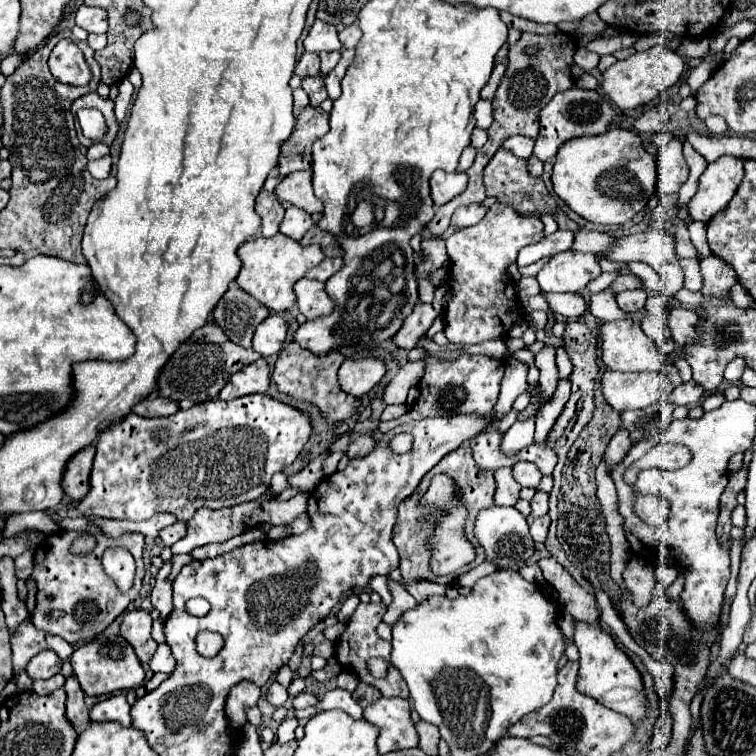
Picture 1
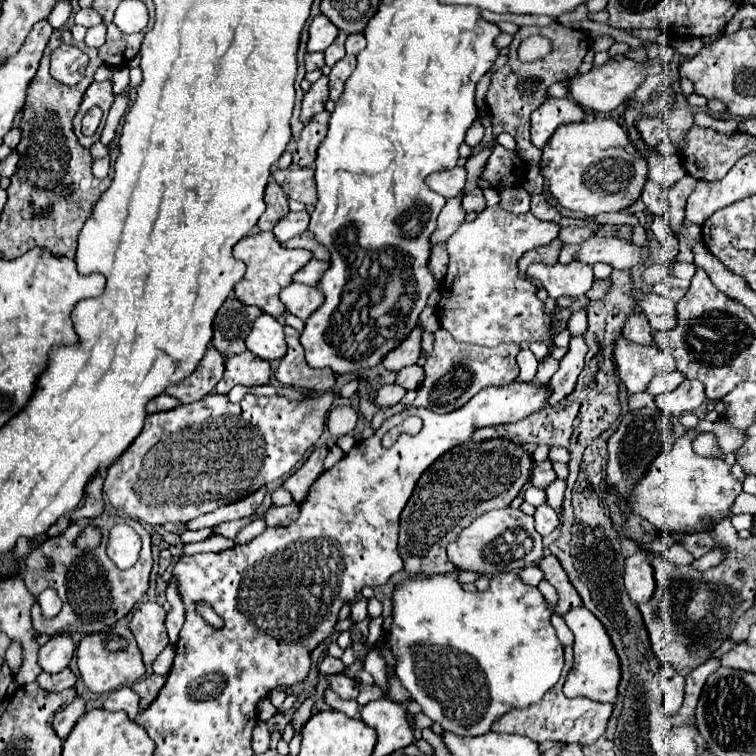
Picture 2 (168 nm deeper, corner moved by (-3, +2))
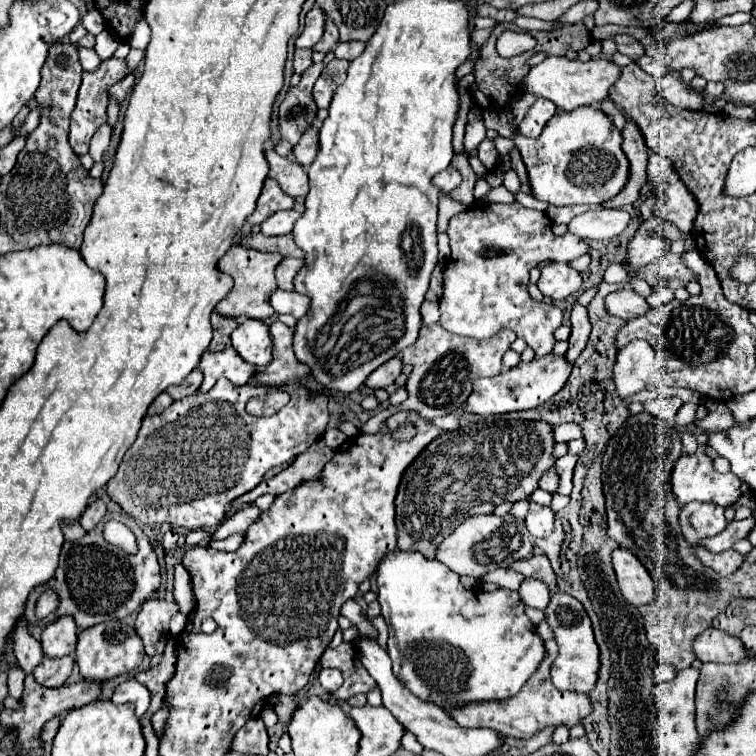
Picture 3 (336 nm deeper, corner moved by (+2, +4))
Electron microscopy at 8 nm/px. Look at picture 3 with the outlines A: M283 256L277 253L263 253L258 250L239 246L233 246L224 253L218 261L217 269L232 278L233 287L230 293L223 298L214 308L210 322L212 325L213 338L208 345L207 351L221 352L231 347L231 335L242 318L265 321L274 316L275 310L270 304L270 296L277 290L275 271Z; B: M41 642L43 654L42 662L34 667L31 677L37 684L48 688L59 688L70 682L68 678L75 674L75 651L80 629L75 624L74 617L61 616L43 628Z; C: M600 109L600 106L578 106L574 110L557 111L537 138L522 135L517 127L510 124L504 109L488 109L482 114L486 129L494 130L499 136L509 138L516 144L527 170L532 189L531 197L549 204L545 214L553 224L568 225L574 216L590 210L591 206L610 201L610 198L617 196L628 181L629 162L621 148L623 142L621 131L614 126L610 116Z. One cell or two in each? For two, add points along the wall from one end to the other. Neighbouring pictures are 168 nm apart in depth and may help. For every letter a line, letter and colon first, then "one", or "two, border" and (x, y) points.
A: two, border (214, 311), (226, 317), (239, 319)
B: two, border (73, 654), (67, 653), (60, 657), (45, 655)
C: two, border (549, 205), (586, 204), (590, 207)

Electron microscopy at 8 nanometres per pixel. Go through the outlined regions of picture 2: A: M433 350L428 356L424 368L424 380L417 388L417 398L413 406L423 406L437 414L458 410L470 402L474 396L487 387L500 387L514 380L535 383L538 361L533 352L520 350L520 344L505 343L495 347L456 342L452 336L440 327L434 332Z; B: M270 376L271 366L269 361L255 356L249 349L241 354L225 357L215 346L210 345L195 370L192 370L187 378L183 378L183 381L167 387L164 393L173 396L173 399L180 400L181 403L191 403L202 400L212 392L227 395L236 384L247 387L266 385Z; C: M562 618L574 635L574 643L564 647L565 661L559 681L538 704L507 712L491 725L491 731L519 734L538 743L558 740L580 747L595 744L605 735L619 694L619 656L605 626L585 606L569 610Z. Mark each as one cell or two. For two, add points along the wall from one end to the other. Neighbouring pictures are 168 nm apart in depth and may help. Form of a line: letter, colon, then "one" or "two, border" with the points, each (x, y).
A: two, border (520, 350), (515, 356), (515, 361), (519, 368), (519, 373), (516, 376), (517, 379)
B: two, border (227, 357), (224, 361), (223, 373), (214, 385), (213, 391)
C: two, border (572, 646), (573, 661), (562, 685), (562, 692), (568, 697), (584, 696), (612, 704)

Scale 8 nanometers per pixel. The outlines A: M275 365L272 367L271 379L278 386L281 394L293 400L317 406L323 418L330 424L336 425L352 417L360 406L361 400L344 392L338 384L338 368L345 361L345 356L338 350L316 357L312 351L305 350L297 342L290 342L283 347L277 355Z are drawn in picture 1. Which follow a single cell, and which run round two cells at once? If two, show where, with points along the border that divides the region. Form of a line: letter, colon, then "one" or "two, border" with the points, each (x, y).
A: one

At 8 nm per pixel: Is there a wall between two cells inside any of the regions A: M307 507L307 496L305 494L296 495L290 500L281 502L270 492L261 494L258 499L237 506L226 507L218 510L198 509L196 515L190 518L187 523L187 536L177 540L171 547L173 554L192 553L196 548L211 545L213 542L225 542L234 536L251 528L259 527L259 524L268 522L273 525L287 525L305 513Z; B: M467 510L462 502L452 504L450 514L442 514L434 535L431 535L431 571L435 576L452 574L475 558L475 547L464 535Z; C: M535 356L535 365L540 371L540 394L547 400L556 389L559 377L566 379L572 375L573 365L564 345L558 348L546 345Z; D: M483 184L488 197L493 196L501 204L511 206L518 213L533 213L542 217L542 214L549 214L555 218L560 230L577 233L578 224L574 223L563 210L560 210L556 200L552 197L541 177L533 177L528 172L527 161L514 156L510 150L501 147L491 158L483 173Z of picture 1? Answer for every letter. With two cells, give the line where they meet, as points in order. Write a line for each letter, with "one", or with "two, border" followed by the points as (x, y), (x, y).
A: one
B: one
C: two, border (555, 348), (554, 360), (559, 376)
D: one

